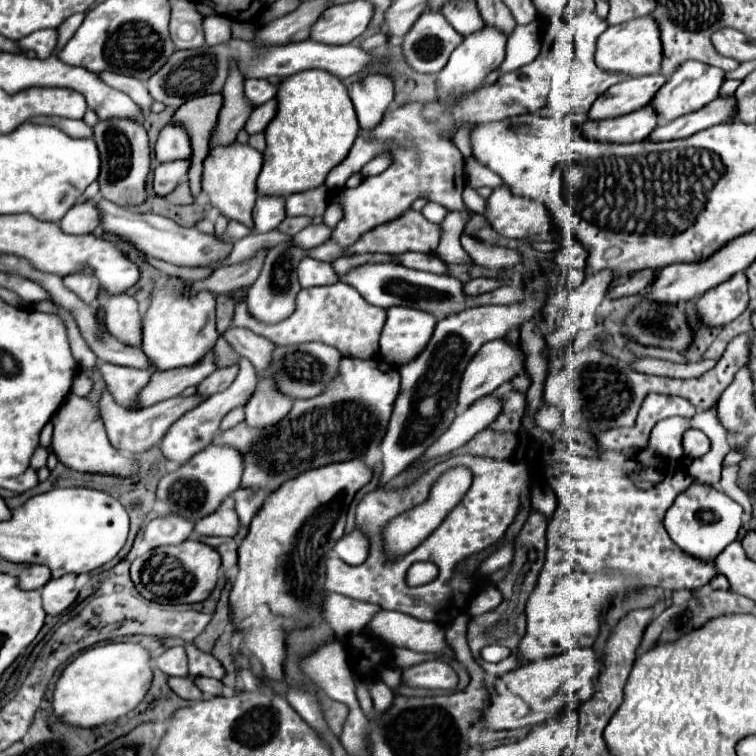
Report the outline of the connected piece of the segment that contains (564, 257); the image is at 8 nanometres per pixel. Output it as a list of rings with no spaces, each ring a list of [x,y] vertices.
[[[574,242],[570,248],[564,248],[556,254],[556,264],[576,268],[576,270],[584,270],[586,258],[588,258],[588,252],[580,246],[580,242]]]

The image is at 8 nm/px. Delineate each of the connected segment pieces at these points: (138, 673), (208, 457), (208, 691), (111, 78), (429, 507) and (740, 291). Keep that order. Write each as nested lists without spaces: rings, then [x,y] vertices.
[[[110,642],[84,650],[62,672],[56,682],[52,708],[54,714],[70,726],[96,728],[108,720],[116,720],[134,710],[152,682],[148,666],[150,654],[136,642]]]
[[[210,444],[204,450],[200,450],[198,454],[194,454],[184,466],[166,474],[158,482],[156,498],[160,502],[168,504],[172,514],[188,518],[190,522],[198,522],[200,518],[204,518],[204,516],[212,514],[216,508],[220,508],[220,502],[240,488],[242,470],[244,470],[242,458],[234,448]]]
[[[196,678],[194,684],[204,692],[204,696],[220,696],[226,692],[224,684],[220,680],[214,680],[214,678]]]
[[[98,72],[98,78],[102,82],[106,82],[108,86],[128,94],[140,108],[150,108],[150,104],[154,102],[152,96],[148,94],[146,90],[146,84],[140,82],[138,78],[128,78],[128,76],[122,76],[122,74],[116,74],[116,72]]]
[[[458,466],[448,470],[448,472],[444,472],[444,474],[432,484],[430,498],[428,498],[424,504],[408,510],[408,512],[404,512],[400,518],[394,520],[394,524],[390,522],[390,524],[384,528],[384,540],[386,540],[386,550],[388,550],[388,554],[390,554],[390,556],[402,556],[402,554],[414,550],[424,538],[428,538],[428,534],[438,528],[438,524],[444,520],[448,512],[460,503],[460,500],[462,500],[464,494],[466,494],[471,486],[472,478],[471,471],[463,466]]]
[[[744,272],[734,274],[728,282],[714,286],[698,300],[698,312],[704,324],[724,326],[736,320],[748,308],[748,278]]]

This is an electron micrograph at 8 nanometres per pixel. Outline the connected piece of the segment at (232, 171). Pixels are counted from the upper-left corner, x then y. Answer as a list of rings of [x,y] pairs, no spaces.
[[[248,144],[214,146],[204,160],[202,190],[210,196],[210,204],[216,206],[226,218],[252,226],[252,208],[256,202],[256,178],[262,168],[262,154]]]

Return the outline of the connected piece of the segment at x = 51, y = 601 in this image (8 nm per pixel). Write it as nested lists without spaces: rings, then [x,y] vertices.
[[[66,574],[64,578],[58,578],[58,580],[50,580],[42,590],[42,606],[44,606],[44,612],[48,616],[58,616],[60,612],[64,612],[78,596],[76,588],[74,588],[74,580],[76,576],[72,574]]]

